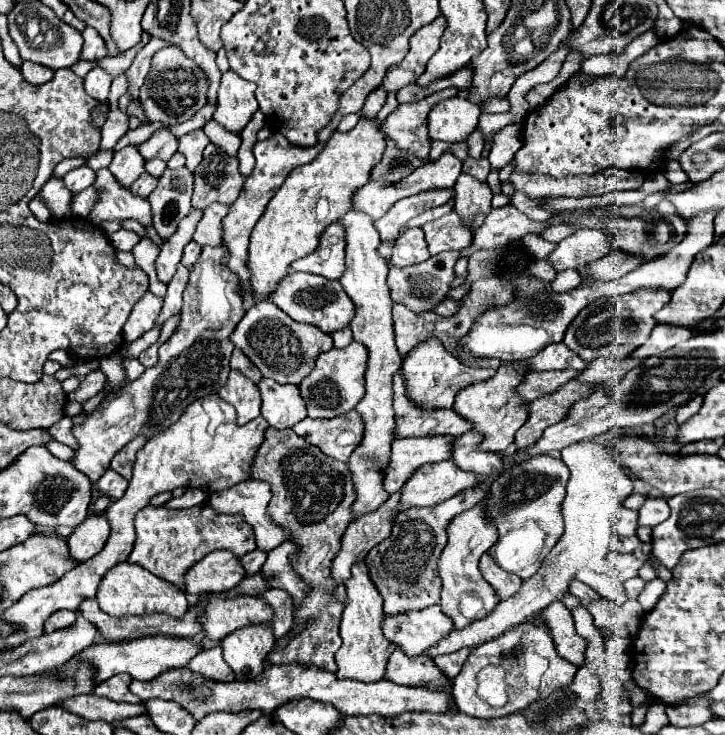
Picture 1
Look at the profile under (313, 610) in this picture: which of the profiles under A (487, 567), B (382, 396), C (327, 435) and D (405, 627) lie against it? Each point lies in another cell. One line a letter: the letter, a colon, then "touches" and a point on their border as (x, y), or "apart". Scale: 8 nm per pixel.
A: apart
B: touches (353, 487)
C: touches (317, 447)
D: apart

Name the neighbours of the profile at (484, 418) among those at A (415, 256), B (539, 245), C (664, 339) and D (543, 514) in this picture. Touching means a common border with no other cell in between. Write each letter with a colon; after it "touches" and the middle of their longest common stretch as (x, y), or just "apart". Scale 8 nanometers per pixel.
A: apart
B: apart
C: apart
D: apart

